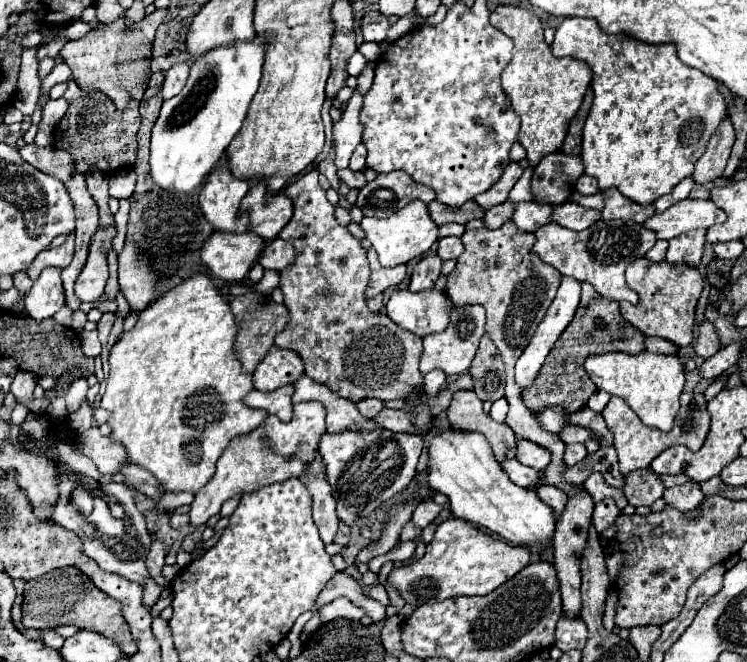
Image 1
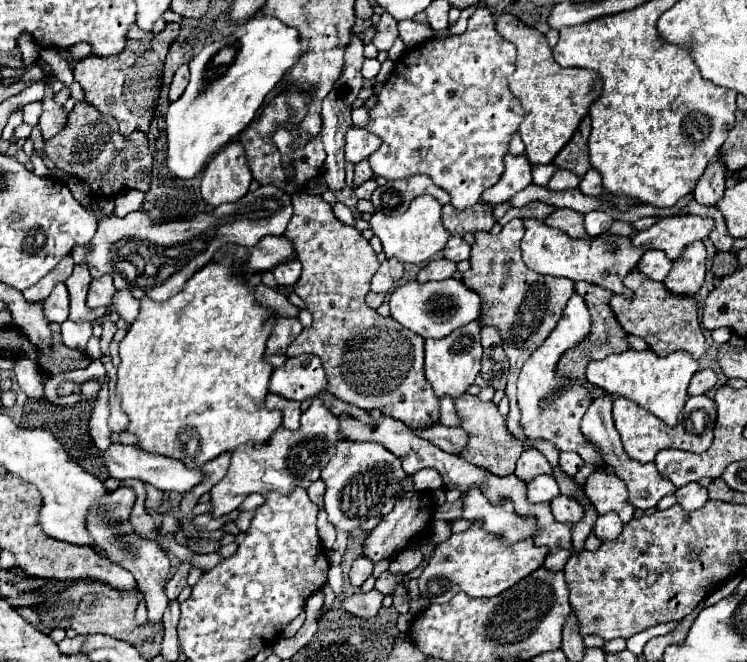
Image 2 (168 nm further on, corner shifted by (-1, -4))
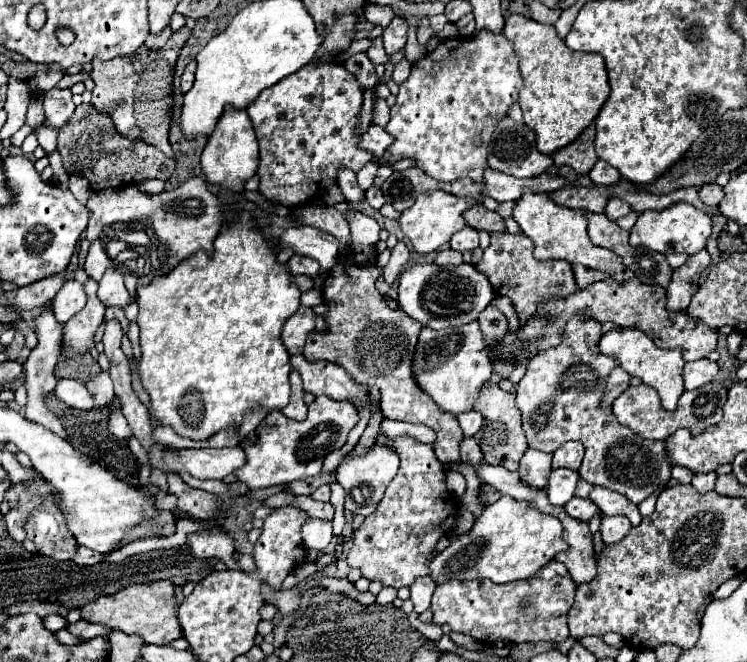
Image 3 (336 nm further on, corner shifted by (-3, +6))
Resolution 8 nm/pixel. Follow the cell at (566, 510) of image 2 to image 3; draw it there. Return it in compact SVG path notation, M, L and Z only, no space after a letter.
M573 497L573 499L565 505L565 511L567 511L573 519L579 519L579 521L589 521L595 513L599 513L597 505L595 505L591 499L581 499L581 497Z

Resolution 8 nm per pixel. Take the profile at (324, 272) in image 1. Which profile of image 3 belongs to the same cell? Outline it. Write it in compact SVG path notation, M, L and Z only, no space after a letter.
M305 203L295 209L295 219L301 225L317 227L321 231L331 233L339 241L339 257L331 271L327 273L323 281L323 305L327 307L327 313L323 315L327 329L311 333L305 341L303 355L311 361L325 359L331 363L341 365L359 385L377 387L381 397L379 405L383 411L383 417L409 421L409 423L423 423L431 427L437 433L435 441L435 455L441 463L459 461L459 441L463 437L463 431L451 413L443 413L439 405L415 385L413 375L413 353L419 339L419 333L423 325L419 321L411 319L403 309L389 309L379 291L375 289L375 281L381 275L381 267L377 261L369 261L365 265L357 263L353 259L355 249L351 243L351 231L343 215L331 207L331 205L317 205L317 203Z

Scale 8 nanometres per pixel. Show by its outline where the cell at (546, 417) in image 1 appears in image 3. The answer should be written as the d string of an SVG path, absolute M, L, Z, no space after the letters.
M575 313L567 321L561 343L543 353L537 353L523 379L517 383L515 403L523 415L523 431L531 449L553 453L565 441L581 441L585 445L583 479L591 485L601 485L627 495L633 503L647 499L657 487L671 479L671 463L665 455L663 441L649 441L635 435L625 425L619 425L613 413L597 409L605 393L605 379L617 361L605 357L599 349L591 349L601 339L601 323L587 313Z

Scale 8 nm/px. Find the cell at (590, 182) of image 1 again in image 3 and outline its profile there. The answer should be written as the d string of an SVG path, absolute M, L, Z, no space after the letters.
M597 161L597 163L595 163L595 167L591 169L589 177L591 177L597 185L613 185L615 181L619 181L619 179L621 179L619 171L617 171L615 167L607 165L605 161Z

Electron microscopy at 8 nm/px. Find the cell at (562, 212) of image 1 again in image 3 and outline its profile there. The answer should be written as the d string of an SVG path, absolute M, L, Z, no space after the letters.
M609 199L609 203L607 203L607 207L605 207L605 215L609 217L609 219L619 219L619 217L623 217L623 215L627 215L631 211L631 207L625 203L625 201L621 201L621 199Z

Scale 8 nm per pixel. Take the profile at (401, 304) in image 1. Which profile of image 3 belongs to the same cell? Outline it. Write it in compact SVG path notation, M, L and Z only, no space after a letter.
M413 265L401 273L399 279L399 305L401 309L417 319L421 325L435 331L445 327L457 327L475 321L477 315L491 303L495 291L483 273L473 265Z

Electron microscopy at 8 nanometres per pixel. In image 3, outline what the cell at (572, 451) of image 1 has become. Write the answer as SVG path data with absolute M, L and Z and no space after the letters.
M567 441L563 443L555 453L553 453L553 467L567 467L577 471L583 461L583 445L577 441Z

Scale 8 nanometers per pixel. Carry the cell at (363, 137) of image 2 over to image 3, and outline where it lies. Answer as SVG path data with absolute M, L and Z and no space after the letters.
M371 123L369 129L361 135L359 139L359 147L365 151L371 151L375 157L383 157L385 149L393 143L393 137L379 125Z

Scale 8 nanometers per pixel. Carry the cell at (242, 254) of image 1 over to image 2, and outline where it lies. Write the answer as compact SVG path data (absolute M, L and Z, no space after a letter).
M265 237L249 249L247 267L253 271L269 271L293 257L295 247L287 237Z

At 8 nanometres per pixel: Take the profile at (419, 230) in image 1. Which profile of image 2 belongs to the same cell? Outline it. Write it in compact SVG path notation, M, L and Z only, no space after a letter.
M421 195L413 199L411 207L403 215L389 217L383 213L375 213L369 223L373 233L381 239L387 259L397 257L401 259L401 263L423 263L431 259L435 253L439 253L449 239L449 231L441 223L441 207L443 205L431 195Z

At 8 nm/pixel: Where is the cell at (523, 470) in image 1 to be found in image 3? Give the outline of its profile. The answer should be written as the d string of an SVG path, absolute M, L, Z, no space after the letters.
M551 469L551 477L547 481L547 497L553 505L563 507L575 491L575 483L579 479L577 471L571 469Z

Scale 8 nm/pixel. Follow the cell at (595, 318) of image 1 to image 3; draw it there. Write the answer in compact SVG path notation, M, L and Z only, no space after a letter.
M575 265L575 267L573 267L573 273L575 273L575 281L577 281L579 289L587 289L589 285L593 285L593 283L603 281L603 279L609 277L609 275L603 273L603 271L587 269L587 267L583 267L583 265Z

